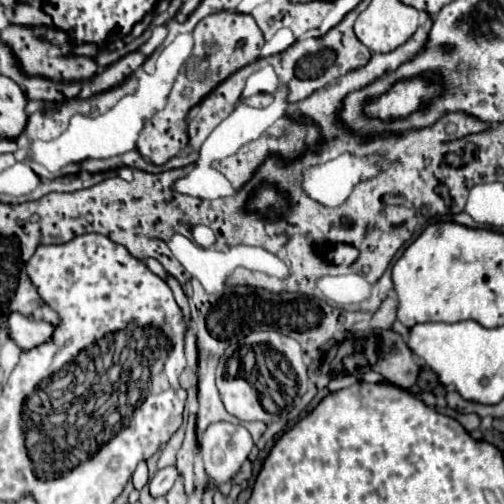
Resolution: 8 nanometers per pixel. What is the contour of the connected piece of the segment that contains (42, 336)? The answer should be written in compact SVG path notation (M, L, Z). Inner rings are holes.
M9 312L7 324L11 338L23 350L29 350L29 346L37 346L37 342L47 342L49 334L53 334L53 324L45 320L35 320L31 316L23 316L19 312Z

